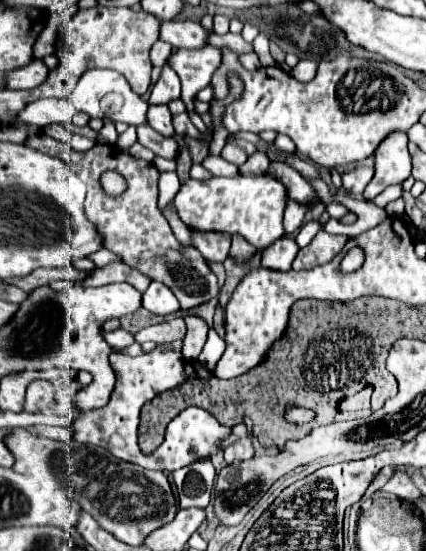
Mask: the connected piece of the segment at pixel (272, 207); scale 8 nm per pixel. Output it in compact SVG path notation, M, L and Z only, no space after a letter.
M243 175L237 177L213 177L209 181L189 179L181 185L175 207L181 221L199 231L223 231L241 233L253 247L269 247L283 235L283 209L287 191L285 187L267 175Z

